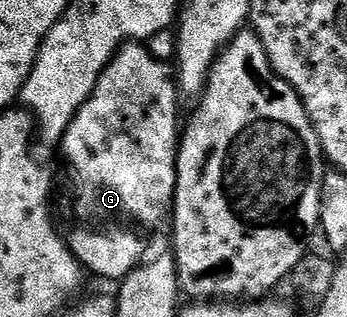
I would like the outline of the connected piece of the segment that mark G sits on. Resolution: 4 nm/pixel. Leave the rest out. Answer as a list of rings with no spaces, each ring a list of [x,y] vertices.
[[[133,41],[124,44],[116,56],[106,65],[106,69],[100,75],[92,95],[78,109],[78,113],[70,121],[62,140],[64,155],[68,158],[68,179],[72,182],[72,195],[76,198],[76,215],[80,218],[80,227],[72,232],[67,232],[66,242],[74,257],[80,262],[85,272],[101,275],[104,279],[116,279],[122,281],[130,272],[139,267],[149,258],[152,246],[160,234],[167,232],[170,227],[170,208],[176,197],[176,153],[178,150],[178,127],[176,131],[176,99],[178,100],[178,80],[173,68],[163,63],[148,51],[143,42]]]

